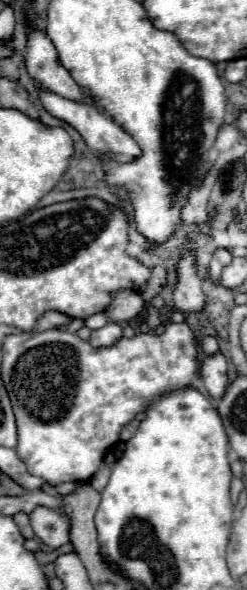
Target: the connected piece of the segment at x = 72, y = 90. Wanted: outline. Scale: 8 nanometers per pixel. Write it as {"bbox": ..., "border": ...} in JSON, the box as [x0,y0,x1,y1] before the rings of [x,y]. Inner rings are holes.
{"bbox":[25,23,93,103],"border":[[[29,23],[29,35],[27,35],[27,55],[25,55],[27,73],[45,89],[51,89],[59,93],[61,97],[73,99],[73,101],[85,101],[93,103],[89,97],[85,97],[79,89],[79,85],[73,81],[69,71],[59,63],[57,51],[49,37],[35,29]]]}

